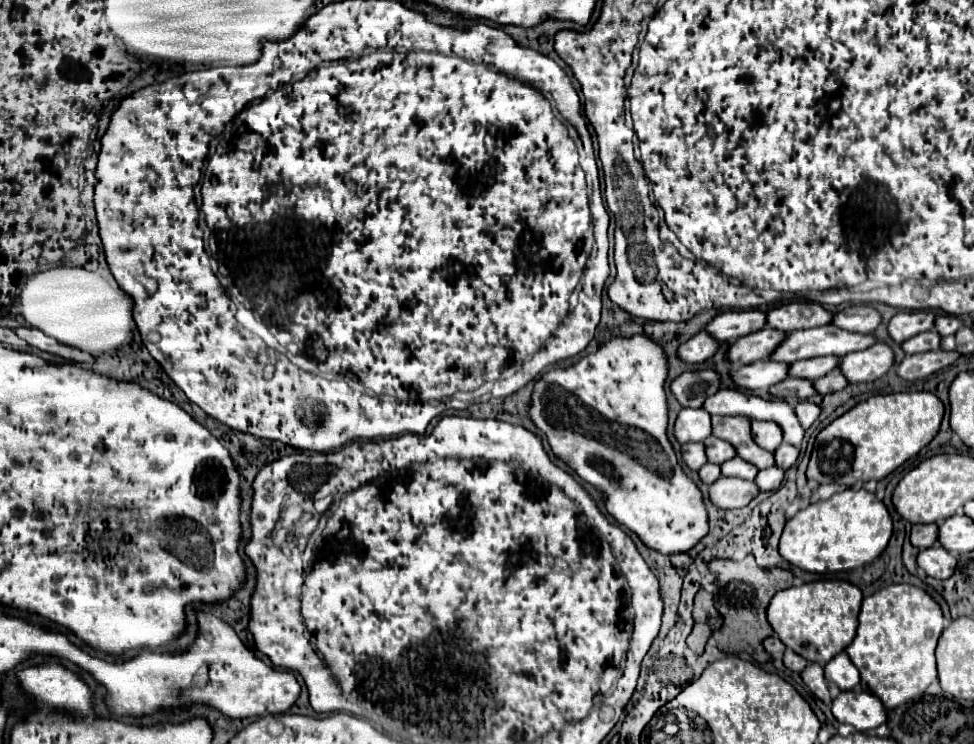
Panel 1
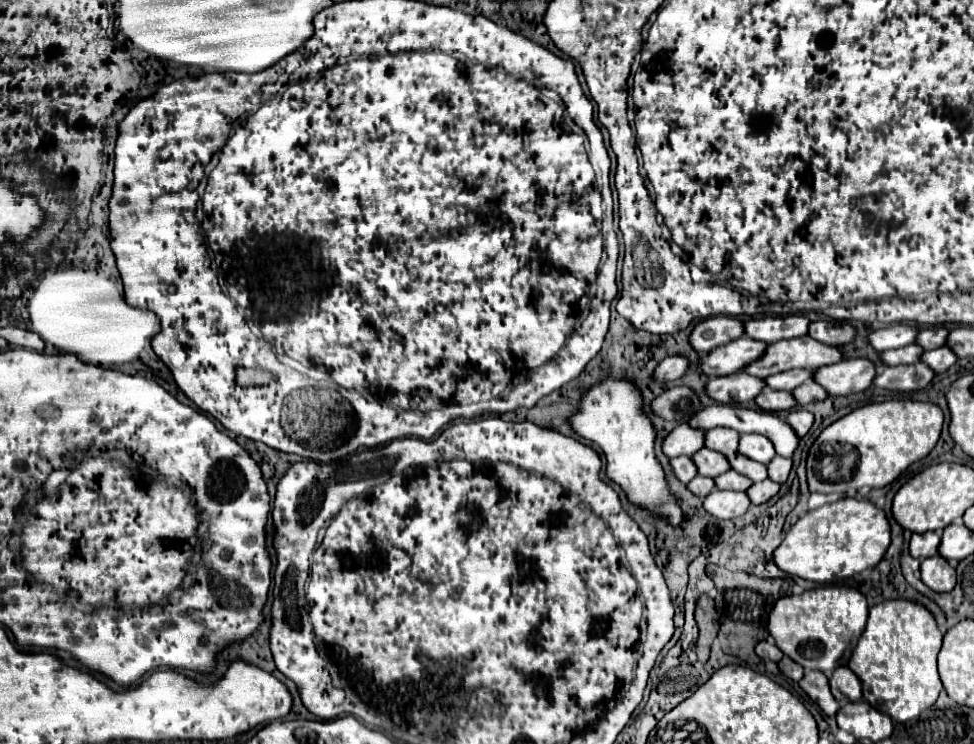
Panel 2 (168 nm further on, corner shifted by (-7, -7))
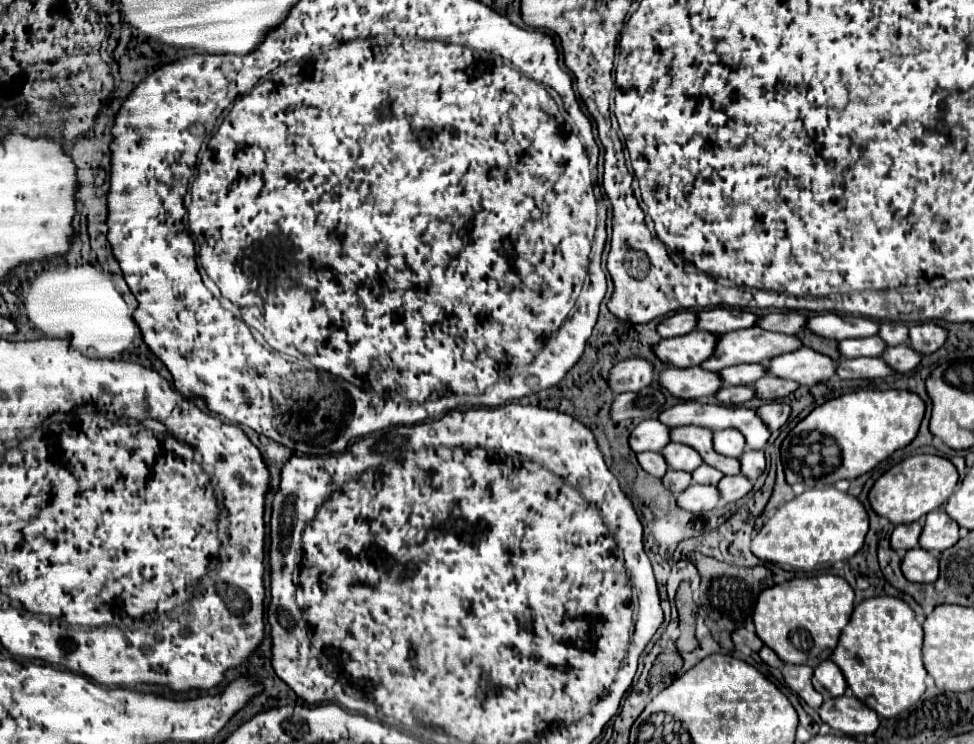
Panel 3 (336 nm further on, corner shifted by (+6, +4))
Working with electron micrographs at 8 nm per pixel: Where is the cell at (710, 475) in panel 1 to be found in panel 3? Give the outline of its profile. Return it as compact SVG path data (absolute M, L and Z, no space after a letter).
M668 470L662 478L662 484L674 494L678 496L682 490L686 490L690 486L690 480L692 476L688 472L676 472L676 470Z

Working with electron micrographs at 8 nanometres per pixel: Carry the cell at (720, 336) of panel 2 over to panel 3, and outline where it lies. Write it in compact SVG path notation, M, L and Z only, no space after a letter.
M678 312L662 320L656 328L656 332L662 338L674 338L674 336L684 336L696 328L696 314L694 312Z

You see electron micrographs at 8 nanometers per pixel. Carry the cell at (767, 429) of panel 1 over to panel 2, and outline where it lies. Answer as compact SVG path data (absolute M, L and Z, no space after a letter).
M757 433L741 435L741 447L739 449L741 449L741 455L755 459L759 463L765 463L765 465L769 465L771 459L777 455L773 443L765 435L757 435Z

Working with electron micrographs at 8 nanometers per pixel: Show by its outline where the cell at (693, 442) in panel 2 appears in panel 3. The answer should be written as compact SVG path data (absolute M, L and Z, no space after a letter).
M650 418L650 420L642 420L632 430L628 442L630 442L630 448L636 454L640 454L640 452L660 452L660 448L664 448L664 444L670 442L668 432L670 432L670 428L660 424L660 420Z

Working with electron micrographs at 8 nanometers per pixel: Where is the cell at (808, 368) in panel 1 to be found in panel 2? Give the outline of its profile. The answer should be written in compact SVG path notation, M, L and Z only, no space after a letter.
M791 369L791 371L783 371L781 375L767 377L765 381L769 383L769 389L787 389L787 391L793 391L795 387L799 387L805 381L813 379L813 373L815 371L809 371L809 369Z

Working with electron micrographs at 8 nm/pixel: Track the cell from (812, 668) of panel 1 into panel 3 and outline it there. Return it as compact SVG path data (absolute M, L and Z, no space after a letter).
M784 664L782 666L782 674L786 684L814 710L820 708L822 704L822 694L814 690L812 686L812 668L810 666L792 666L792 664Z

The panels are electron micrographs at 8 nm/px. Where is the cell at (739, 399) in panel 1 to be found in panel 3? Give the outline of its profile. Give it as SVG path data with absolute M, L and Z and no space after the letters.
M680 402L664 412L660 412L658 420L662 424L666 424L668 428L674 426L700 426L700 428L708 428L708 430L724 430L724 428L736 428L744 434L748 448L752 450L762 450L764 444L770 438L768 428L764 428L764 422L756 416L756 412L752 408L746 406L724 406L724 404L700 404L700 402Z

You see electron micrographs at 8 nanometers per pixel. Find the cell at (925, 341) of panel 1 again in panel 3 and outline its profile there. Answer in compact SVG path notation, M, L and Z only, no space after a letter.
M878 336L868 338L854 338L854 340L840 340L838 352L842 358L860 358L860 356L880 356L886 344Z

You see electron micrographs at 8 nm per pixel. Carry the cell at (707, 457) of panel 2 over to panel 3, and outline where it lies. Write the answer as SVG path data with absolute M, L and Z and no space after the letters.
M670 442L666 444L660 454L664 456L666 464L670 470L684 470L684 472L692 472L696 470L702 460L700 456L696 456L696 452L692 452L692 448L684 446L684 444L676 444L676 442Z

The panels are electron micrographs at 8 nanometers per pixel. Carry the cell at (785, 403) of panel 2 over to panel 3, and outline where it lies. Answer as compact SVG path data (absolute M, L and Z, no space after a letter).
M722 386L716 398L722 404L744 404L754 398L754 390L750 386Z

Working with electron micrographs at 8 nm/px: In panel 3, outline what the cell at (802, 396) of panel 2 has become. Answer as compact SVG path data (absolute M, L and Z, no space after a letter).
M762 376L752 384L752 388L756 390L756 398L768 402L792 394L798 388L798 384L792 384L788 380L776 380L774 376Z

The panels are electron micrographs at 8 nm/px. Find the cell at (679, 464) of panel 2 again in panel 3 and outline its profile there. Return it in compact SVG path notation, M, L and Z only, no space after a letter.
M642 452L636 456L640 466L644 468L644 472L648 472L650 476L662 478L664 472L668 470L668 466L664 464L664 458L660 458L660 452Z

